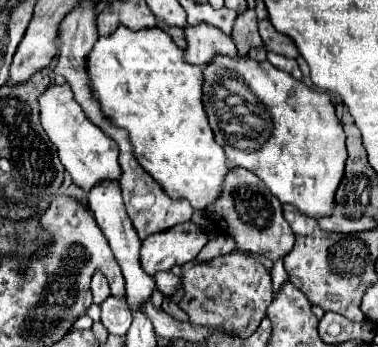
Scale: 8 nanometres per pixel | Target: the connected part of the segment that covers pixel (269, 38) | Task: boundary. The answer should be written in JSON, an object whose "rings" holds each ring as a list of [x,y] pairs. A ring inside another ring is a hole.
{"rings":[[[260,20],[258,22],[258,30],[260,30],[260,36],[264,40],[264,48],[266,50],[276,52],[276,54],[282,54],[282,56],[288,56],[292,52],[294,46],[292,46],[290,38],[284,36],[284,34],[278,34],[268,20]]]}

